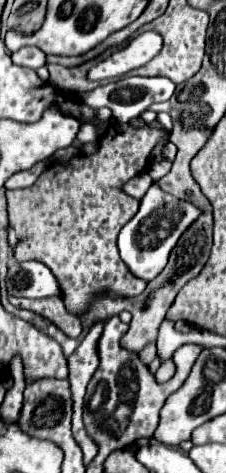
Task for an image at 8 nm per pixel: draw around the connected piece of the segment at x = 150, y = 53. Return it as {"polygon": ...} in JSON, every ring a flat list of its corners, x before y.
{"polygon":[[141,32,123,50,117,50,103,62,95,64,89,70,89,78,119,78,121,74,127,74,153,60,161,52,161,46,163,38,157,32]]}

